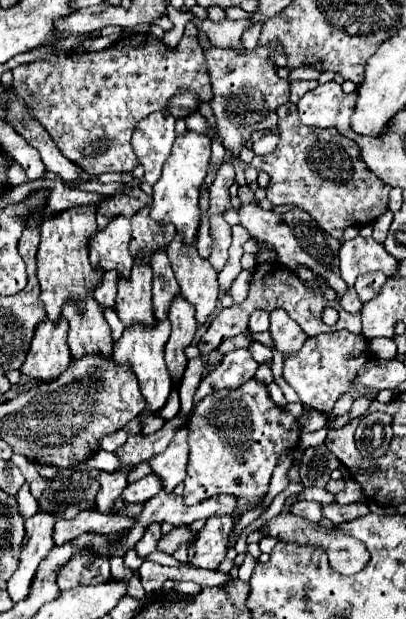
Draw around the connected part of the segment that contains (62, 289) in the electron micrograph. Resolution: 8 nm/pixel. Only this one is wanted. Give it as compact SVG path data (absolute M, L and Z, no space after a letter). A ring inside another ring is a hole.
M83 204L53 214L41 224L41 242L37 252L37 278L41 284L41 302L51 320L57 320L61 314L61 306L69 298L83 300L87 292L91 292L99 280L101 270L95 270L87 256L87 238L95 232L95 206Z

